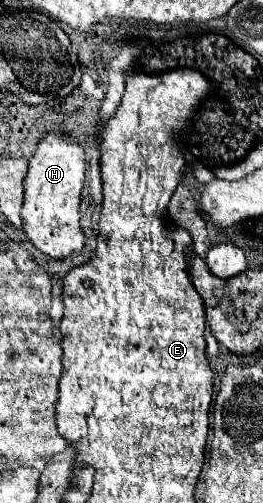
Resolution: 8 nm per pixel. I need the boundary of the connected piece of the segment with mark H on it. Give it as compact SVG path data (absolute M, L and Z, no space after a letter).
M64 130L44 132L38 140L38 148L30 158L30 170L26 176L24 190L24 232L28 240L48 254L50 258L62 260L84 246L84 234L80 228L80 194L84 186L84 148L80 140Z

